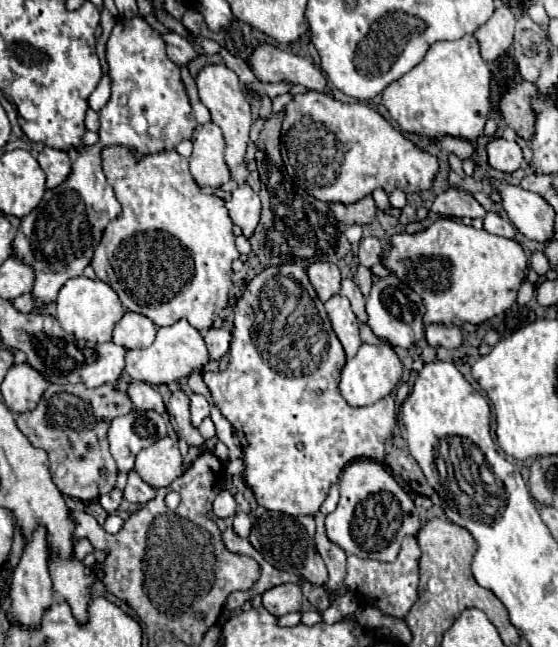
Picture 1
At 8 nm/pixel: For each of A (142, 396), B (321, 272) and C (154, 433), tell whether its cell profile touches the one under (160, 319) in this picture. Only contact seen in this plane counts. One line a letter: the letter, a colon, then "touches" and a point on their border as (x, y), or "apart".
A: apart
B: apart
C: apart

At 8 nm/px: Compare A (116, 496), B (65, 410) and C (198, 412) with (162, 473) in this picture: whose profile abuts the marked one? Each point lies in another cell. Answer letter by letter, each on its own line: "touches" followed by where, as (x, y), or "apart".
A: apart
B: apart
C: apart

